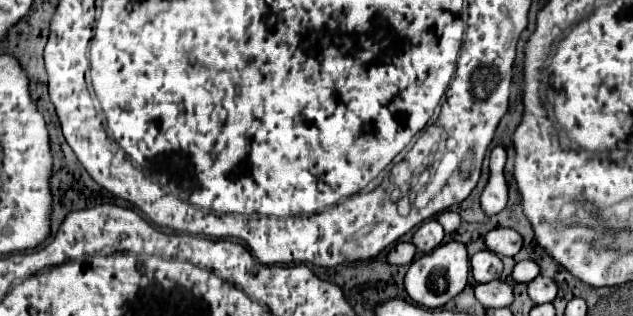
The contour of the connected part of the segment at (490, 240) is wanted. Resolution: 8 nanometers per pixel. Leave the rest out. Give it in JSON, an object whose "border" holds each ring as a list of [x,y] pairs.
{"border":[[[495,228],[485,236],[485,244],[497,256],[515,256],[523,248],[523,236],[513,228]]]}

